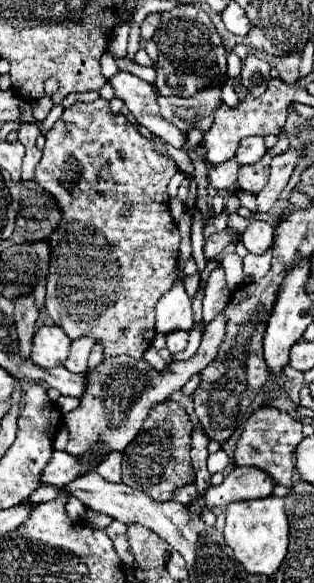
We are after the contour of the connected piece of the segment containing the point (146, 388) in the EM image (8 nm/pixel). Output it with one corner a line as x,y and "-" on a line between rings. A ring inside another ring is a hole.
217,315
203,333
201,347
197,353
187,361
173,361
167,365
165,371
153,369
143,357
135,361
135,357
107,357
91,371
85,371
85,391
79,397
79,407
65,415
65,427
69,429
69,445
65,447
71,455
81,455
97,443
105,443
105,453
123,451
139,433
147,413
157,405
163,403
171,393
179,391
191,375
203,371
215,357
217,349
225,337
227,319

